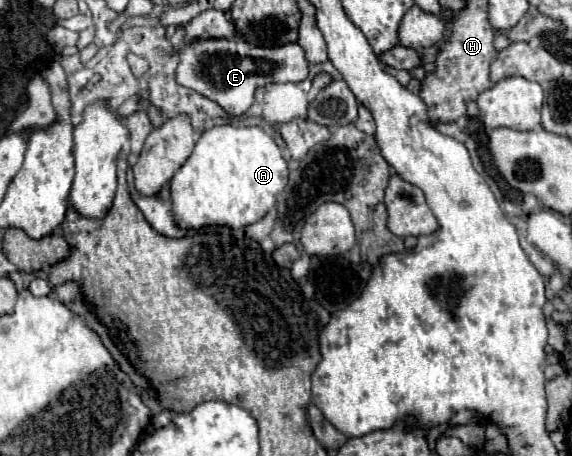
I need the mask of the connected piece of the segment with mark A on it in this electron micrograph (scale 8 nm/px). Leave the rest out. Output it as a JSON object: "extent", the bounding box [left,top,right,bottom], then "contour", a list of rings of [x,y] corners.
{"extent":[171,126,287,228],"contour":[[[213,126],[205,130],[195,148],[193,154],[187,158],[187,162],[175,172],[171,180],[171,202],[175,220],[183,228],[201,228],[209,224],[221,224],[231,228],[241,228],[247,224],[253,224],[261,220],[277,200],[277,194],[287,186],[287,160],[281,154],[281,148],[273,140],[271,134],[267,134],[261,126]]]}

